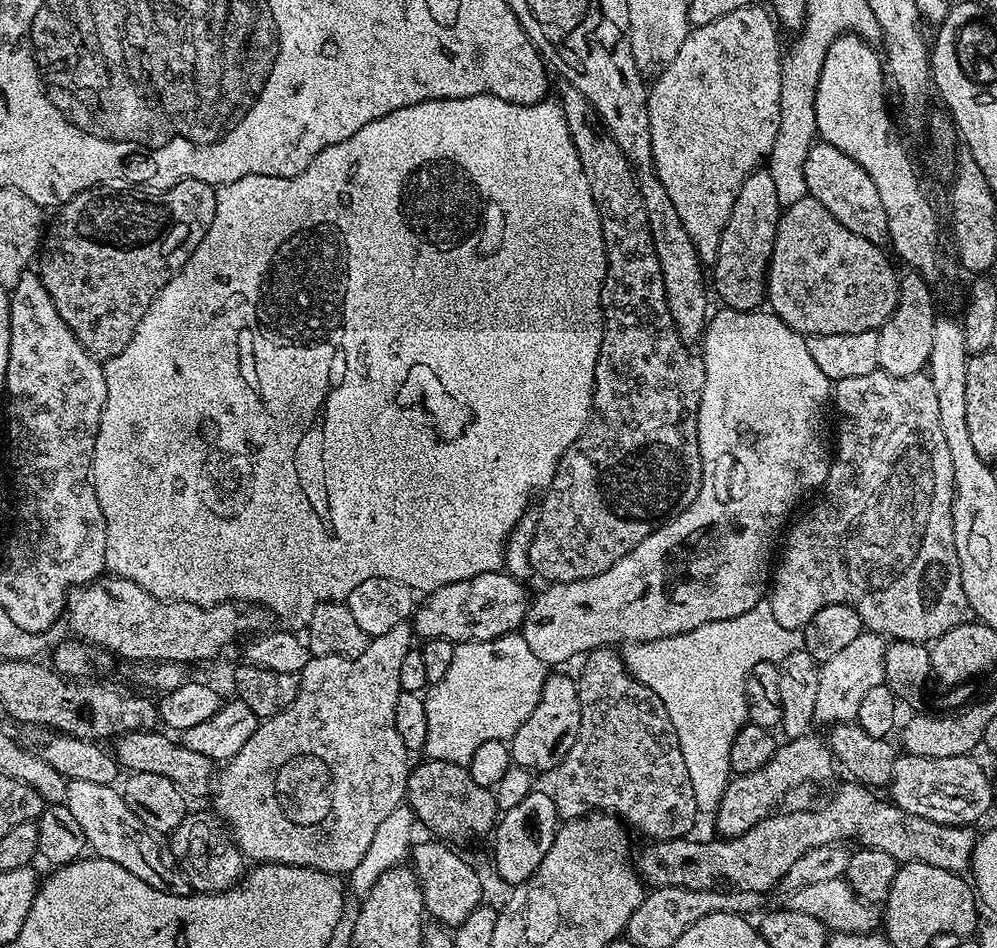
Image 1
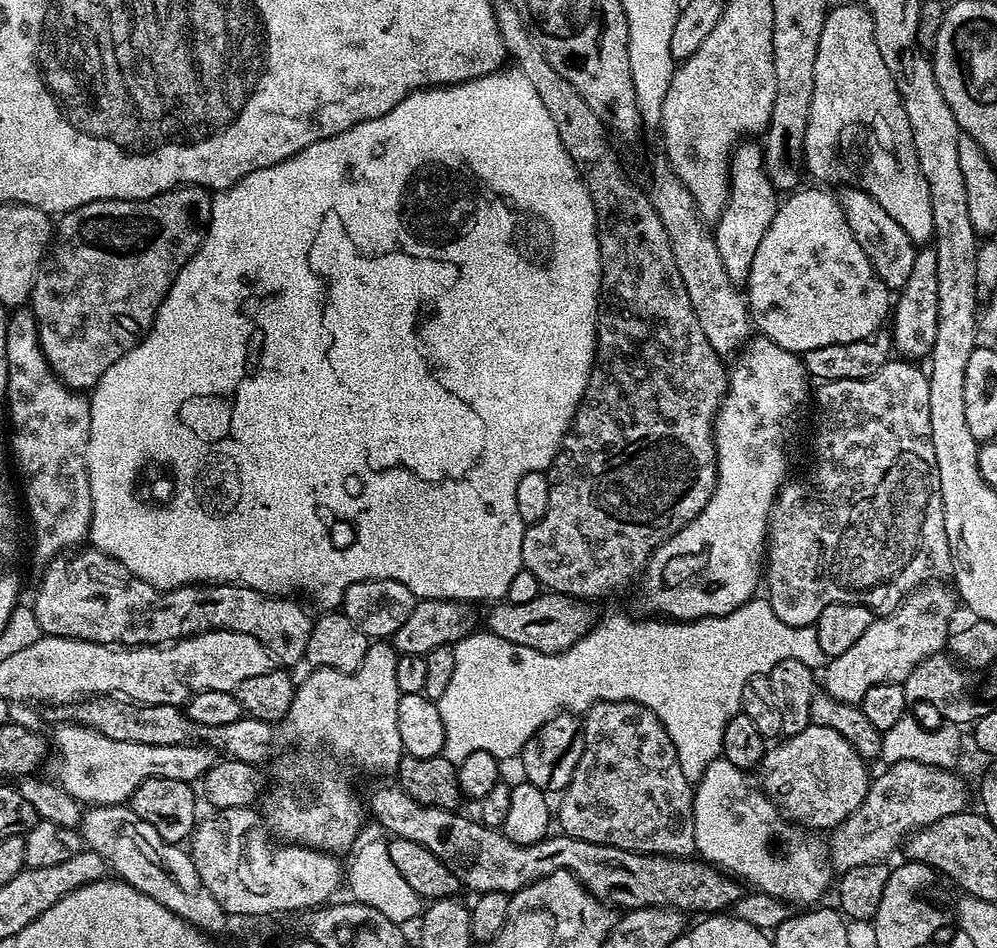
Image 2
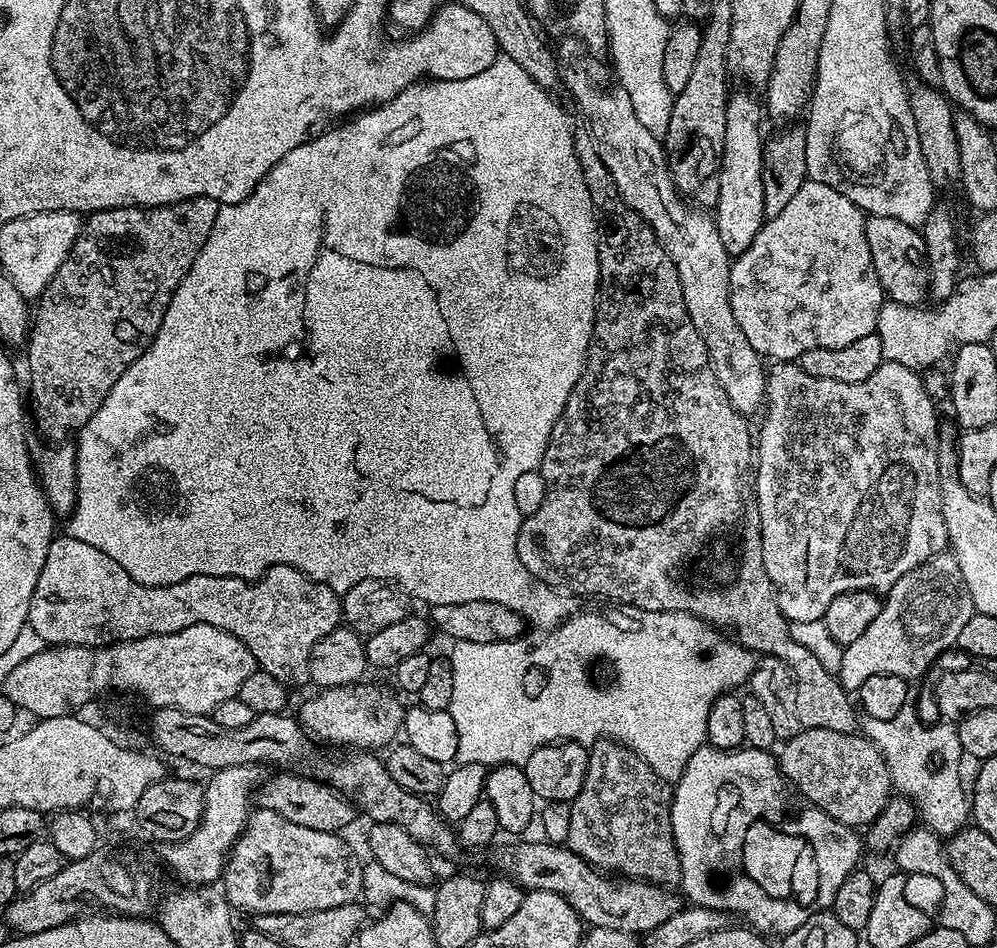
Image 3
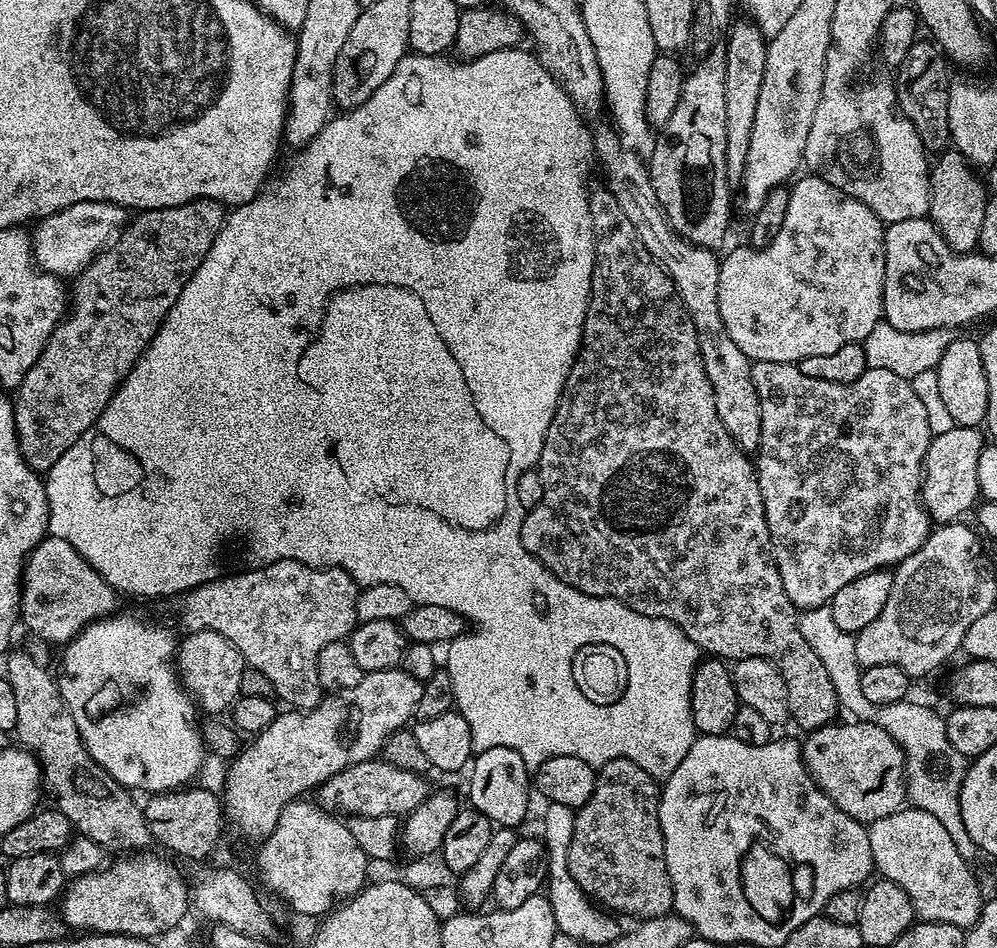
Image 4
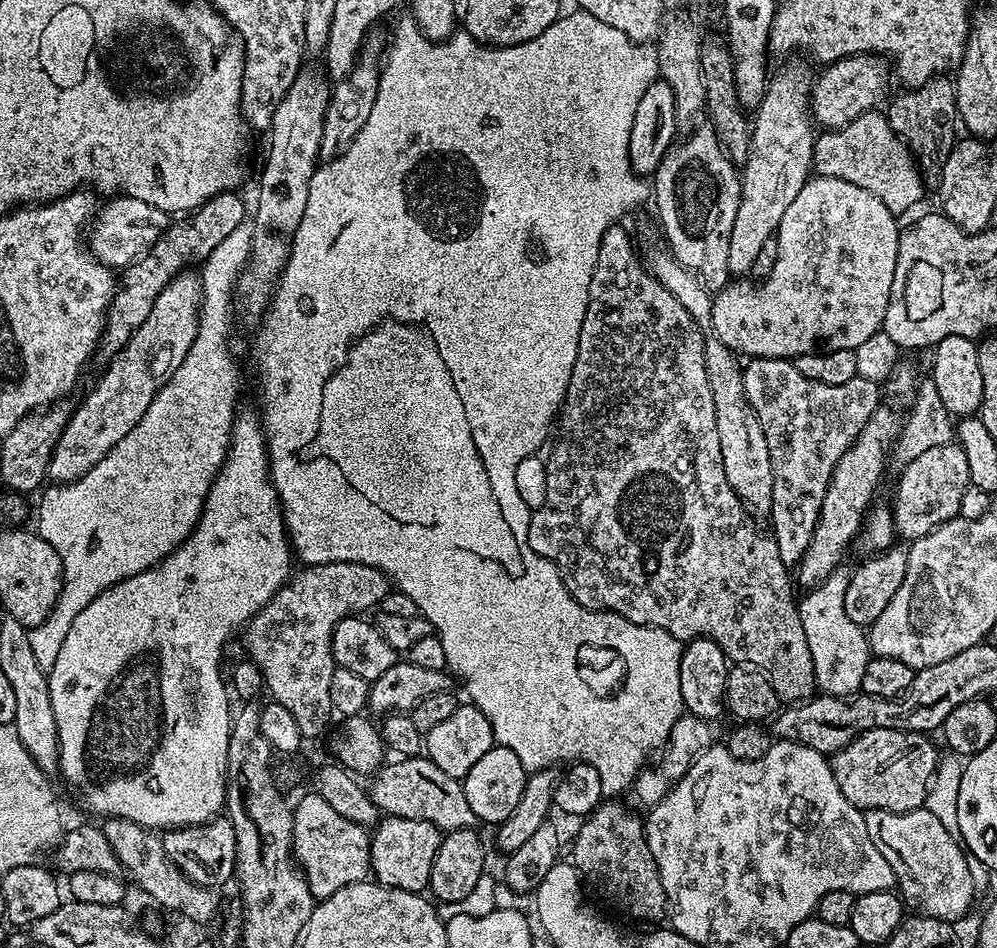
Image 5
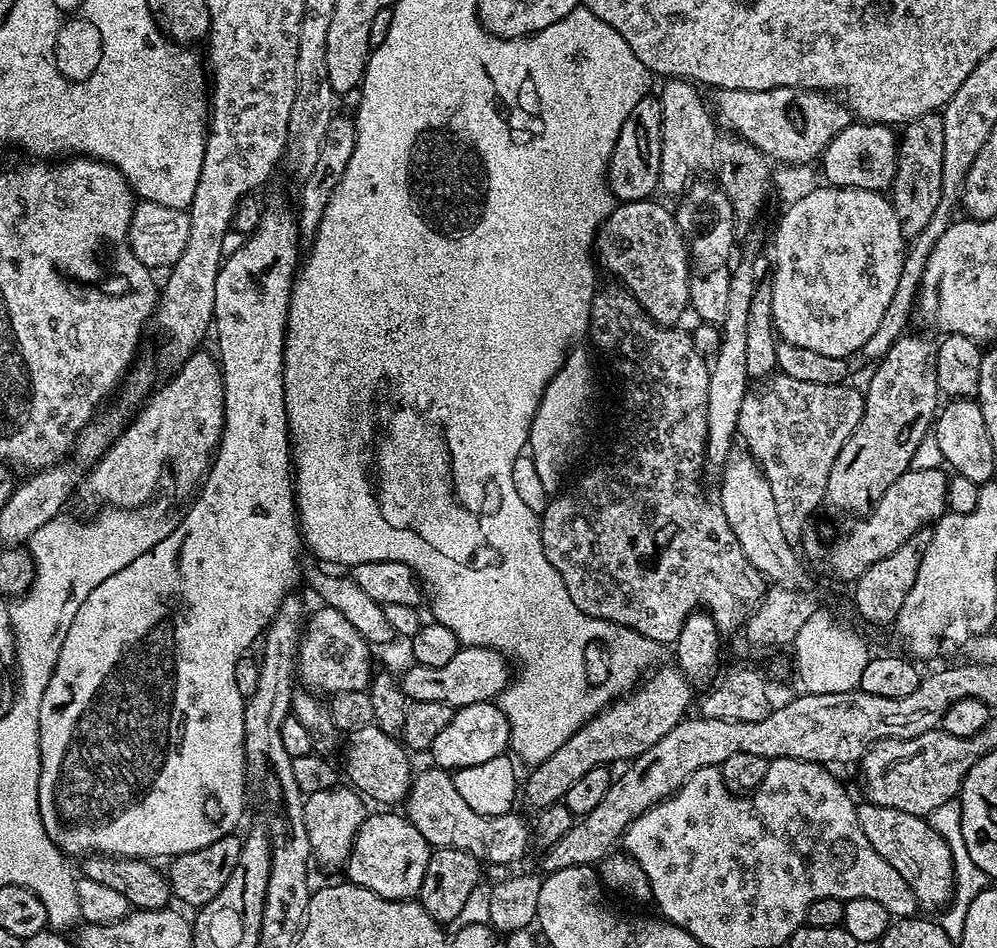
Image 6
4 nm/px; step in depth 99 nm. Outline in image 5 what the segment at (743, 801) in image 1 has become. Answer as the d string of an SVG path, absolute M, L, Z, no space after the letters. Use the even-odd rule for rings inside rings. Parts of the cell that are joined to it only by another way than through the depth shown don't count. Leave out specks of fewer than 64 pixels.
M868 728L845 748L831 753L834 782L861 810L884 808L887 812L909 812L922 808L938 763L938 751L928 740L931 739L923 732Z

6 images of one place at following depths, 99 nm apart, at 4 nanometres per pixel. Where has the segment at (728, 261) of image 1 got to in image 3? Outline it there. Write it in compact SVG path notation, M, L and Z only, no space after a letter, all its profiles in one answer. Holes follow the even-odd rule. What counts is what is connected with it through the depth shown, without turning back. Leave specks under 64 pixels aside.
M733 91L728 98L728 105L726 106L726 138L722 146L722 154L720 155L720 177L718 178L718 202L714 209L714 219L716 222L716 229L718 230L718 238L722 238L722 246L726 246L729 257L735 258L740 256L746 250L750 250L750 246L754 242L754 238L758 238L758 230L764 225L765 214L762 206L762 186L764 185L764 146L766 143L765 137L760 137L760 112L762 116L762 104L755 100L748 92Z

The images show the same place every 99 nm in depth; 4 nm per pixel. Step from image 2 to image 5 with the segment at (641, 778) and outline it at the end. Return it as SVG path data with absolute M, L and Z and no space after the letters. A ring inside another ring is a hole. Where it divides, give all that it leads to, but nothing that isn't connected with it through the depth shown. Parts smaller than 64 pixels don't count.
M608 798L605 799L598 807L595 808L594 811L591 812L589 816L583 817L582 823L584 824L580 828L580 833L576 836L576 841L572 844L572 857L570 857L570 863L573 868L576 869L577 872L580 873L581 877L585 881L588 880L593 884L594 887L600 891L600 896L604 900L609 900L610 903L613 904L614 907L617 908L620 912L625 912L626 915L629 916L632 920L660 920L663 921L666 916L666 901L664 899L664 891L662 890L662 878L658 874L658 866L654 862L654 854L650 854L650 846L648 845L648 839L646 838L646 834L644 833L644 820L641 817L636 817L634 813L631 812L630 809L627 808L624 804L619 804L619 799L616 798Z

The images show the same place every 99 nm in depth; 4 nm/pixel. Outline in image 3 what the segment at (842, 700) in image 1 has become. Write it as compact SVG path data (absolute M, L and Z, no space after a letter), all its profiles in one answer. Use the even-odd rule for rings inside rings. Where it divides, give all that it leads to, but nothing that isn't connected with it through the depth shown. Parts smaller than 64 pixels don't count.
M948 550L938 553L937 556L931 556L929 560L922 562L922 566L914 566L914 570L910 570L910 574L902 574L902 578L898 578L898 582L894 582L892 589L883 597L878 618L874 618L874 622L870 622L870 627L855 642L843 645L844 653L842 654L842 662L838 673L840 684L845 690L859 690L862 682L866 682L866 678L874 678L874 674L894 674L906 681L915 681L915 676L922 675L948 647L951 649L955 645L958 634L962 634L962 629L966 627L966 622L970 622L972 615L974 615L974 609L970 598L970 590L966 590L966 582L962 582L962 570L958 570L958 562L955 556Z

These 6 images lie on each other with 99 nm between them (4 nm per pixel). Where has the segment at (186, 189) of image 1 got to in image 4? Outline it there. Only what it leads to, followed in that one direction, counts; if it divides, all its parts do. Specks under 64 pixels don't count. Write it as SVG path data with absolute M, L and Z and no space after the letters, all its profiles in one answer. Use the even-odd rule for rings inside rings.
M191 200L182 206L149 208L141 211L139 214L133 215L128 223L125 224L123 232L103 252L99 252L71 281L70 307L67 309L64 319L61 320L59 326L54 330L52 337L46 342L38 362L34 362L34 366L26 373L19 388L15 389L14 399L12 400L16 437L18 438L20 453L25 462L35 472L47 473L48 468L54 466L54 462L58 462L58 458L62 458L62 454L66 454L66 450L70 450L70 446L74 446L74 442L78 442L78 438L82 438L82 434L86 434L86 430L90 430L90 426L95 424L101 410L110 402L110 398L117 388L120 387L120 383L124 381L128 371L140 361L140 355L148 349L152 339L155 338L156 331L160 329L160 323L164 321L166 314L174 306L178 294L182 294L182 286L186 286L186 282L192 277L194 270L198 270L202 258L206 258L206 250L210 250L214 238L219 234L220 228L224 225L225 215L225 205L219 204L216 200Z

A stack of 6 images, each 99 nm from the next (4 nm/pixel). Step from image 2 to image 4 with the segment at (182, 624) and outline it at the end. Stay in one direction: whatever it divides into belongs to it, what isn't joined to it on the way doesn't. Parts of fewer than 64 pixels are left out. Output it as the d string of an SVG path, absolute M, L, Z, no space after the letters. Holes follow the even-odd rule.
M51 534L24 561L24 578L20 590L20 620L33 632L37 641L49 646L63 646L96 620L117 611L118 593L62 538ZM276 560L273 564L256 566L253 572L240 572L237 576L213 578L206 584L183 593L180 604L180 620L188 632L200 632L203 628L222 634L244 655L245 665L262 670L270 678L273 693L285 700L292 710L317 708L322 699L318 682L318 656L324 646L351 637L356 627L356 607L361 585L344 568L311 568L302 562Z

